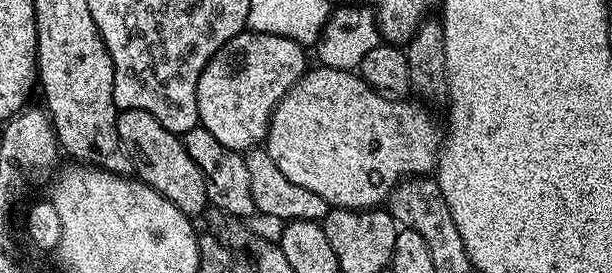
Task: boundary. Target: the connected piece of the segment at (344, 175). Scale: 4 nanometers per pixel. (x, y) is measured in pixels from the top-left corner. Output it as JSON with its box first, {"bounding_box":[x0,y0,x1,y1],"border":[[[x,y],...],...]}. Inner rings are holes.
{"bounding_box":[266,68,437,212],"border":[[[327,68],[314,70],[276,106],[268,126],[266,149],[270,160],[282,168],[286,180],[322,196],[329,207],[364,212],[379,207],[382,204],[379,202],[386,201],[388,197],[391,199],[392,189],[403,178],[411,174],[428,176],[437,169],[436,126],[426,107],[413,100],[382,96],[356,72]]]}

